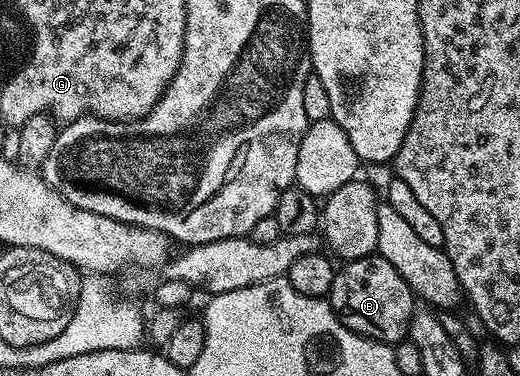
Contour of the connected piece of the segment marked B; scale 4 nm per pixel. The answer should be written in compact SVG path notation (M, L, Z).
M382 256L343 262L336 270L327 300L331 301L337 319L363 337L373 337L375 341L383 341L393 347L408 337L414 312L414 294L406 279L402 279L402 275L398 275L398 271L394 271L394 267L390 267Z

